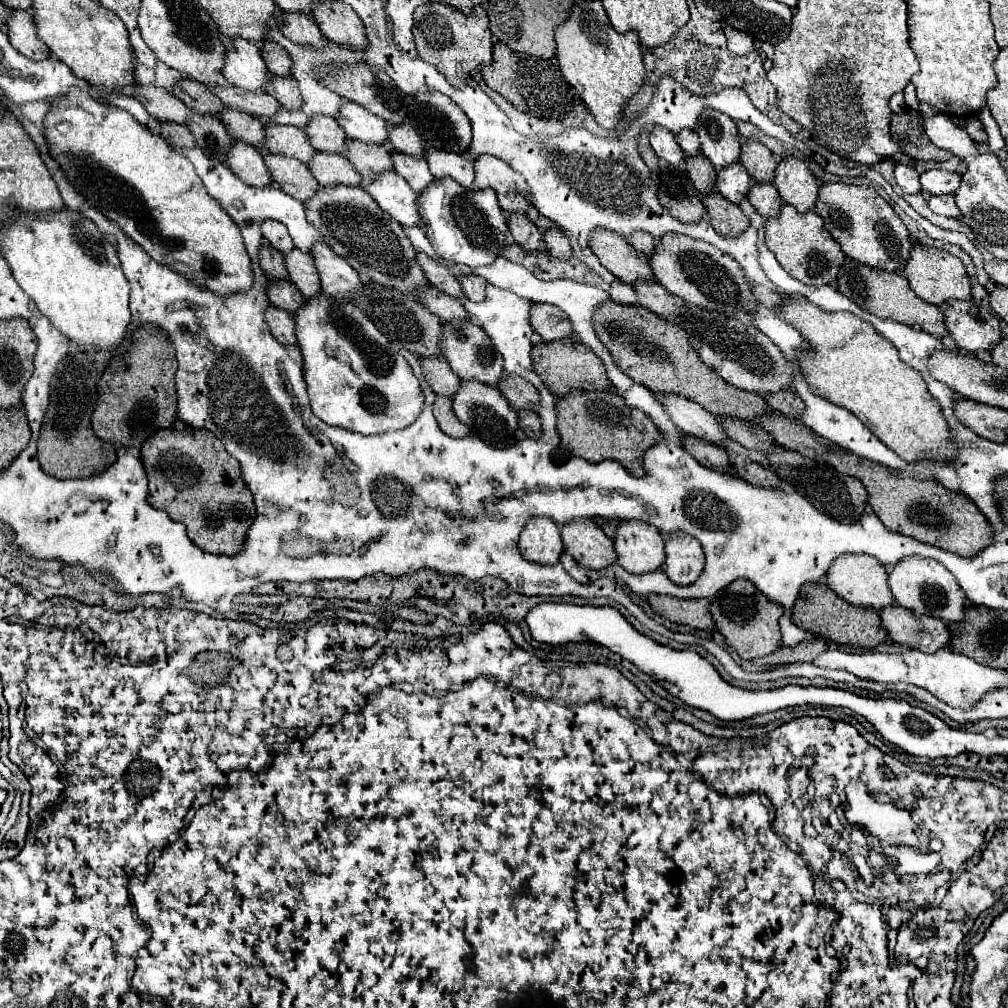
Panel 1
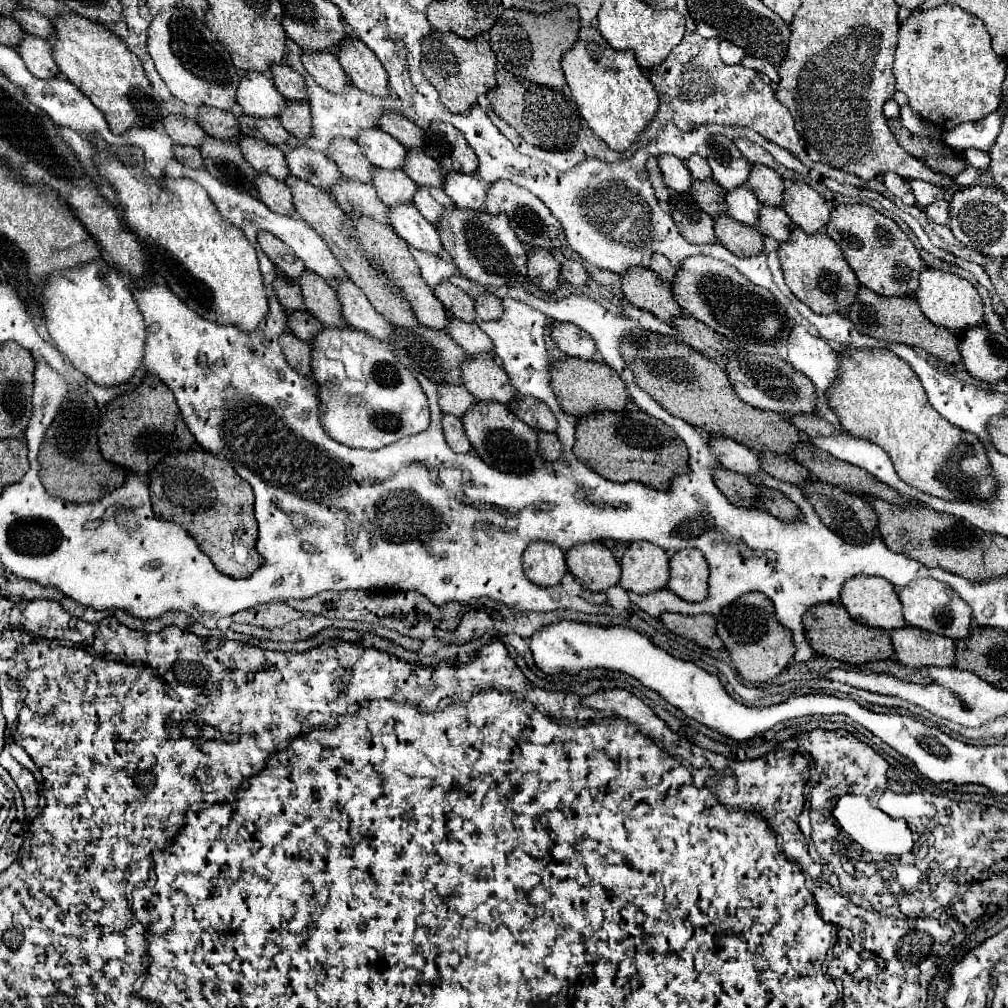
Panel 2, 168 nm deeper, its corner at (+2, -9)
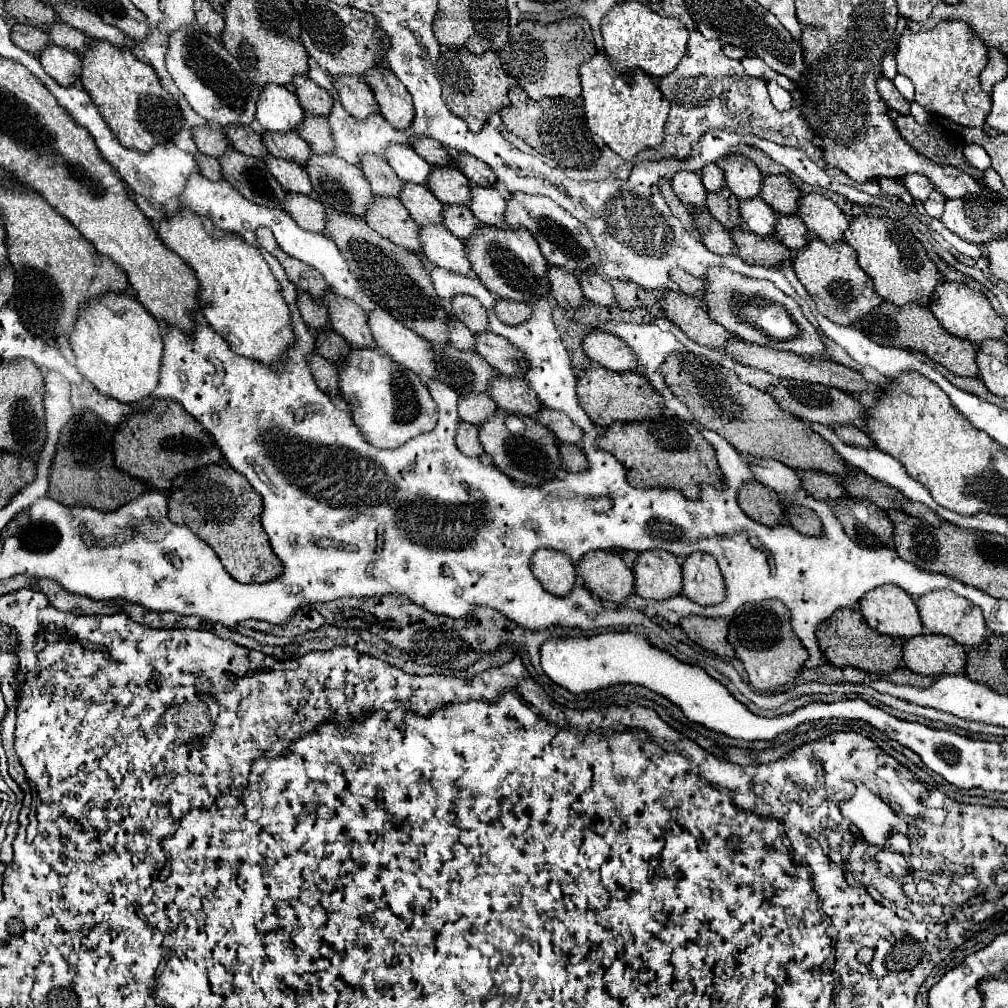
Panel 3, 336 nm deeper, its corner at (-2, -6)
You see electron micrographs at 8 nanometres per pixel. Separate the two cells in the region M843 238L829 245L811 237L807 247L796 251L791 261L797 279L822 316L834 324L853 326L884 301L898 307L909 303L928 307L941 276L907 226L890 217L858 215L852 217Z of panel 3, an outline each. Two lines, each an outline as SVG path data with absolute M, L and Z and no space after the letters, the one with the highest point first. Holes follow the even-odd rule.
M858 215L852 217L851 224L843 238L844 242L849 243L857 252L859 266L871 277L875 290L883 297L883 301L898 307L903 307L909 303L928 307L935 287L938 287L938 284L941 283L941 276L937 272L935 263L928 258L924 246L907 226L890 217L872 218L867 215Z
M811 237L807 247L794 253L791 263L797 279L817 304L819 313L834 324L857 325L861 318L884 302L871 277L859 266L857 252L849 243L840 241L829 245Z

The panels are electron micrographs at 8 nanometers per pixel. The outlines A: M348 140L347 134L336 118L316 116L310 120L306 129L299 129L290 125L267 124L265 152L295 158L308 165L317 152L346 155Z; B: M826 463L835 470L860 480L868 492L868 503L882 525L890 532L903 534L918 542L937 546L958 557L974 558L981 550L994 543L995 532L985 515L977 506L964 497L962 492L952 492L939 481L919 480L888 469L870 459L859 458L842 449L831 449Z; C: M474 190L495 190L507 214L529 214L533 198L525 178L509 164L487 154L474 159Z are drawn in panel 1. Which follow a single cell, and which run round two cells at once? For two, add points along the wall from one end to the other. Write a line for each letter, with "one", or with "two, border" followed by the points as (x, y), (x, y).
A: two, border (304, 129), (309, 142), (318, 151)
B: one
C: one

